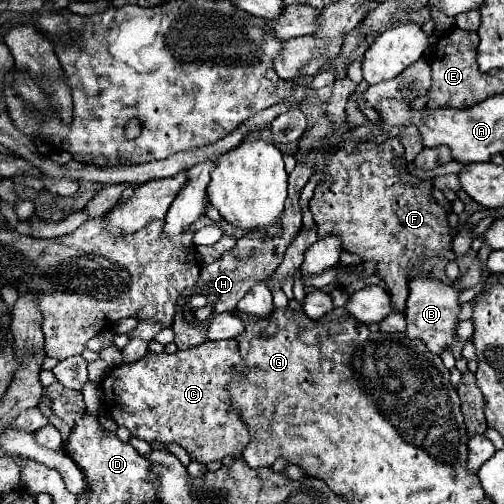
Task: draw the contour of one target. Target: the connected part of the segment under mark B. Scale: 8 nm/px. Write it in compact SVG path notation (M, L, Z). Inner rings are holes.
M417 275L409 281L409 315L407 319L407 335L413 339L425 341L425 345L439 353L445 347L451 347L455 331L457 331L457 315L459 315L459 289L439 283L439 279L431 275Z

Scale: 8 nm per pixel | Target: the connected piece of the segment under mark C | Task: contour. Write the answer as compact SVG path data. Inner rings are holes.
M235 339L205 341L191 349L179 349L173 355L149 351L141 361L133 365L117 365L111 369L111 373L101 383L103 403L117 425L127 427L131 435L141 437L149 443L177 443L191 455L191 459L211 463L227 455L241 455L249 443L249 431L241 417L237 417L227 397L227 385L237 373L245 373L245 365L241 361Z

